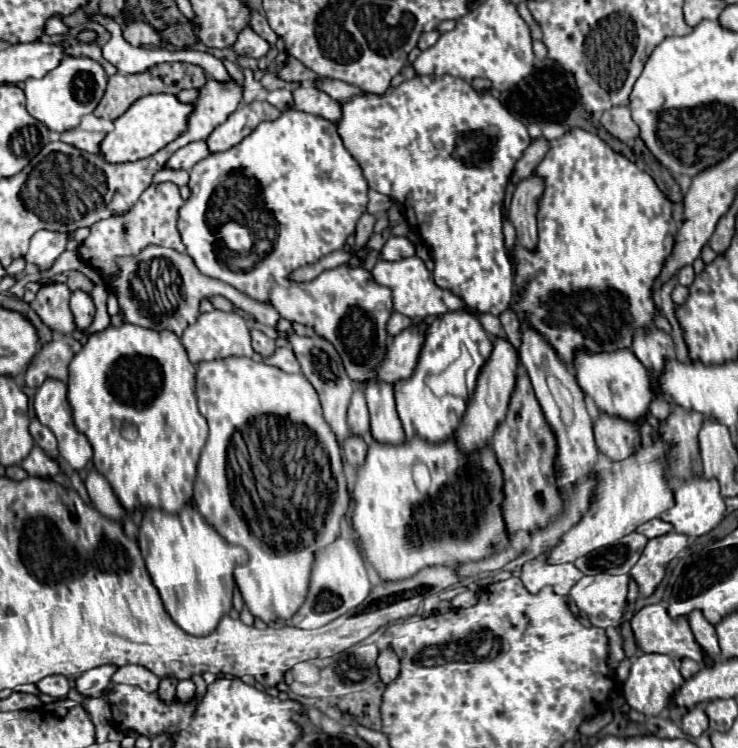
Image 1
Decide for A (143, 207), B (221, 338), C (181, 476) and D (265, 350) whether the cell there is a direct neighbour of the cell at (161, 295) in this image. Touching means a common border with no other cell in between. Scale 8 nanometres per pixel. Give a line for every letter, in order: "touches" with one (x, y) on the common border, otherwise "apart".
A: touches (140, 252)
B: touches (190, 324)
C: touches (153, 329)
D: touches (267, 335)

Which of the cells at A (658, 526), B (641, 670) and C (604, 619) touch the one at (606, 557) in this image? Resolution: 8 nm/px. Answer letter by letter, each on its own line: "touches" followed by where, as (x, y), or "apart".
A: touches (642, 533)
B: apart
C: touches (606, 573)

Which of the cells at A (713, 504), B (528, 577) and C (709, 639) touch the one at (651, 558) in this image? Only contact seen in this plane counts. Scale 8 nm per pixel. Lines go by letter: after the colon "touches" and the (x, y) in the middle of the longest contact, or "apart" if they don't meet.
A: touches (683, 533)
B: apart
C: apart

